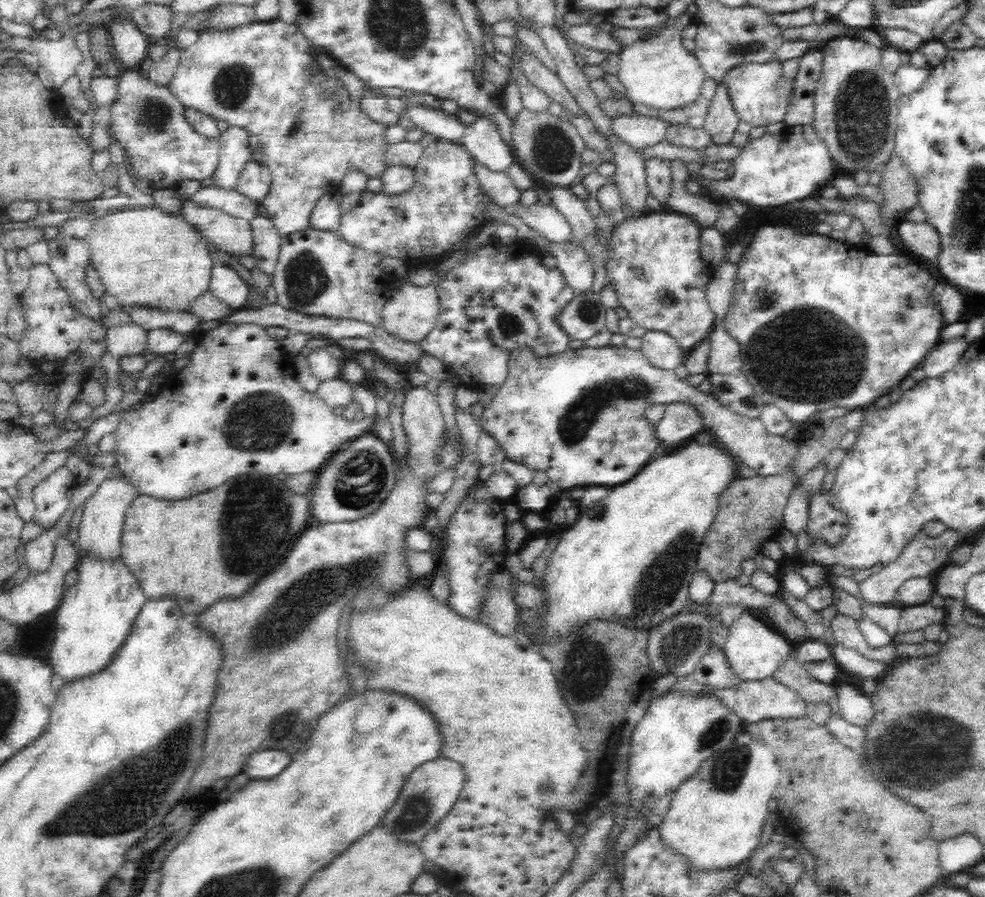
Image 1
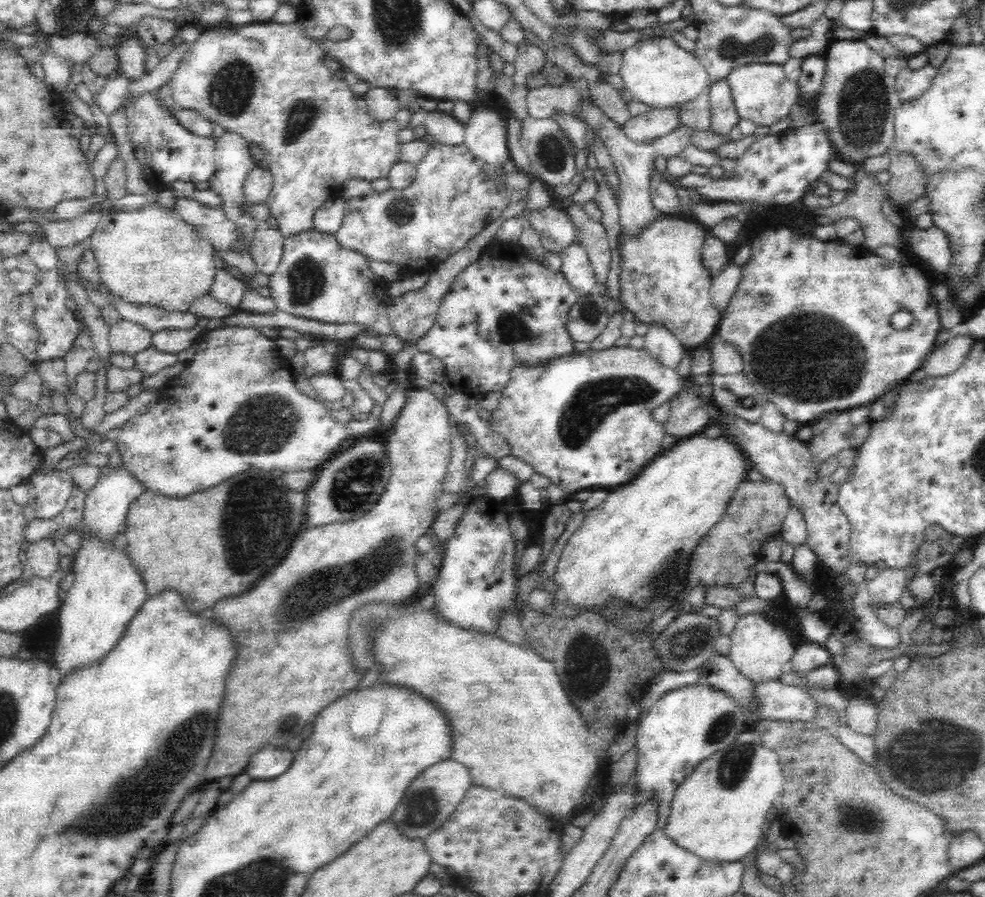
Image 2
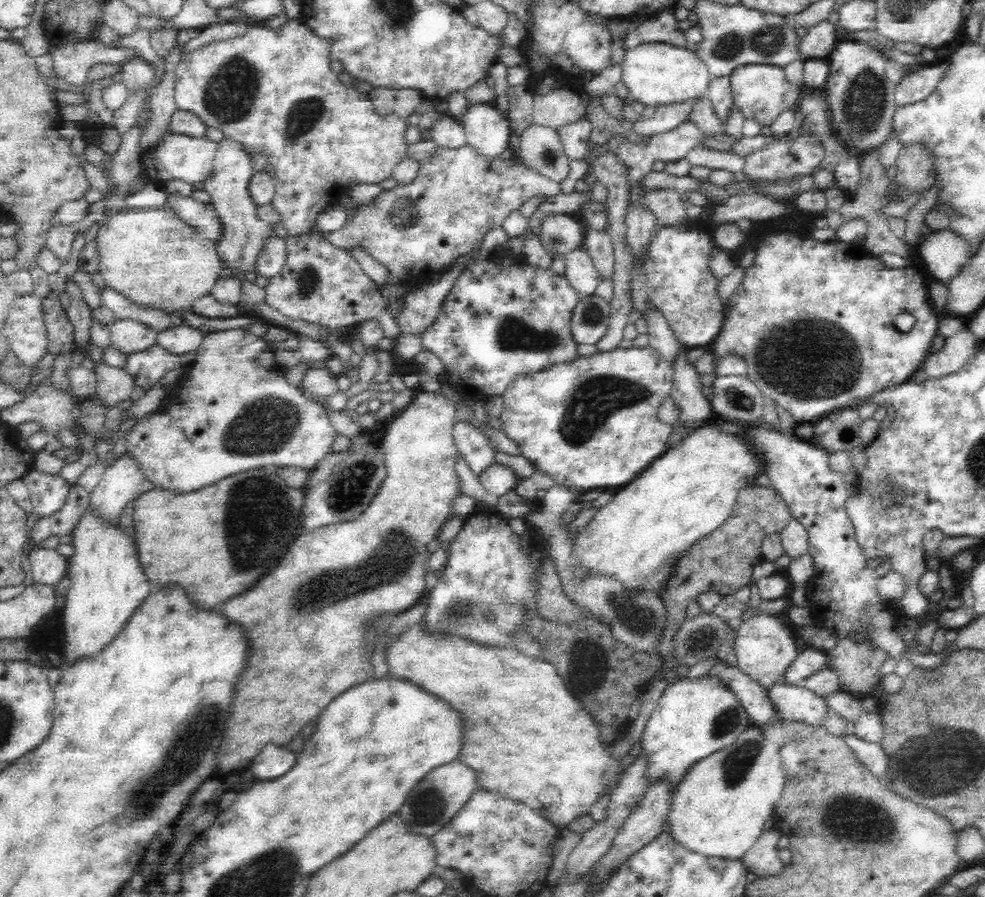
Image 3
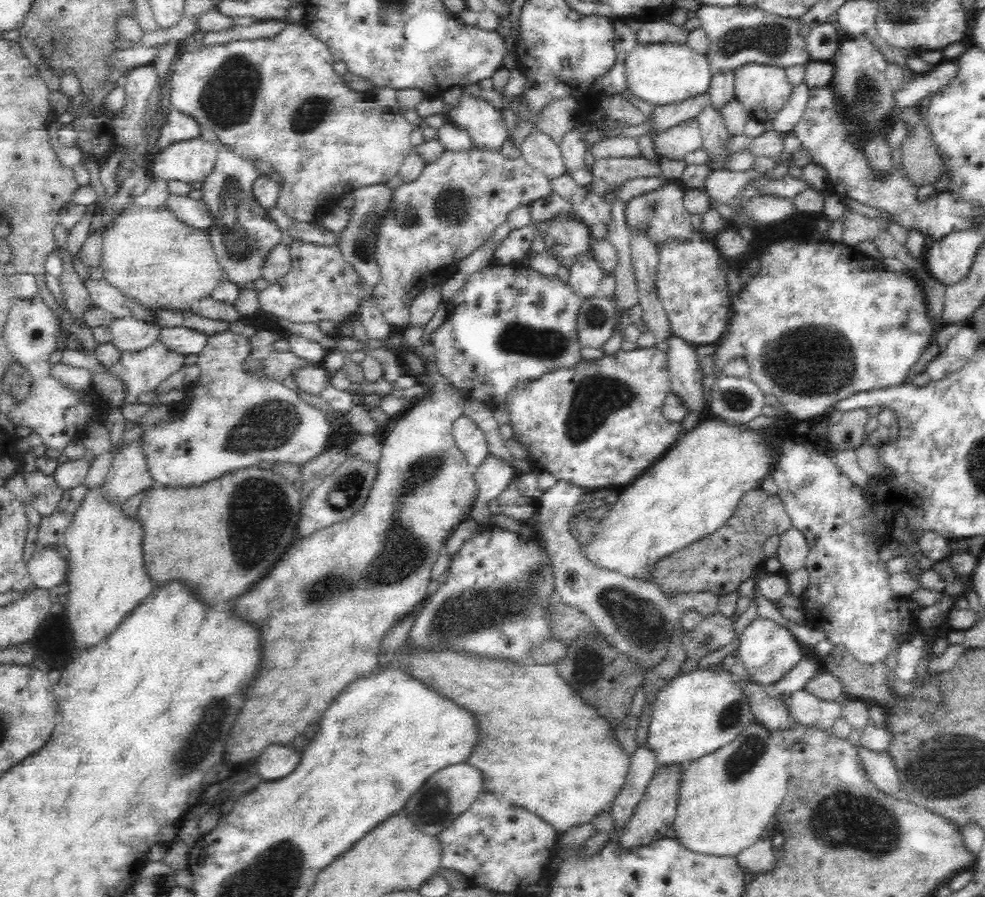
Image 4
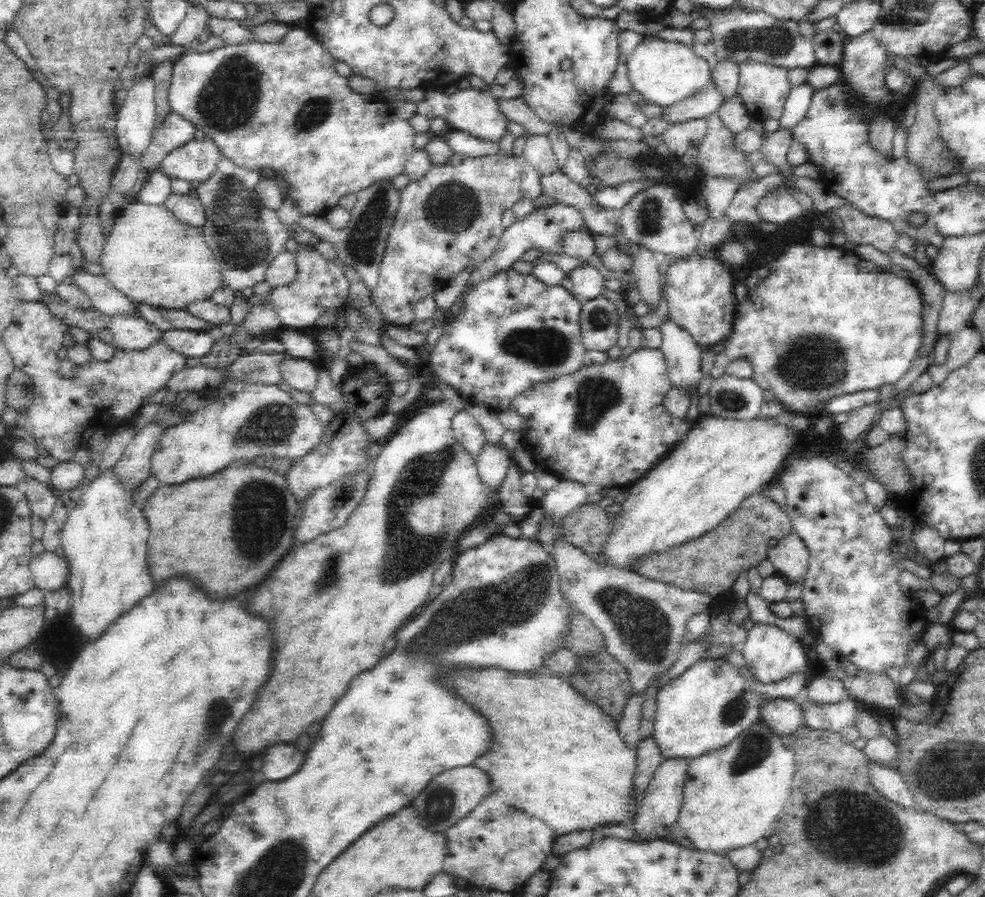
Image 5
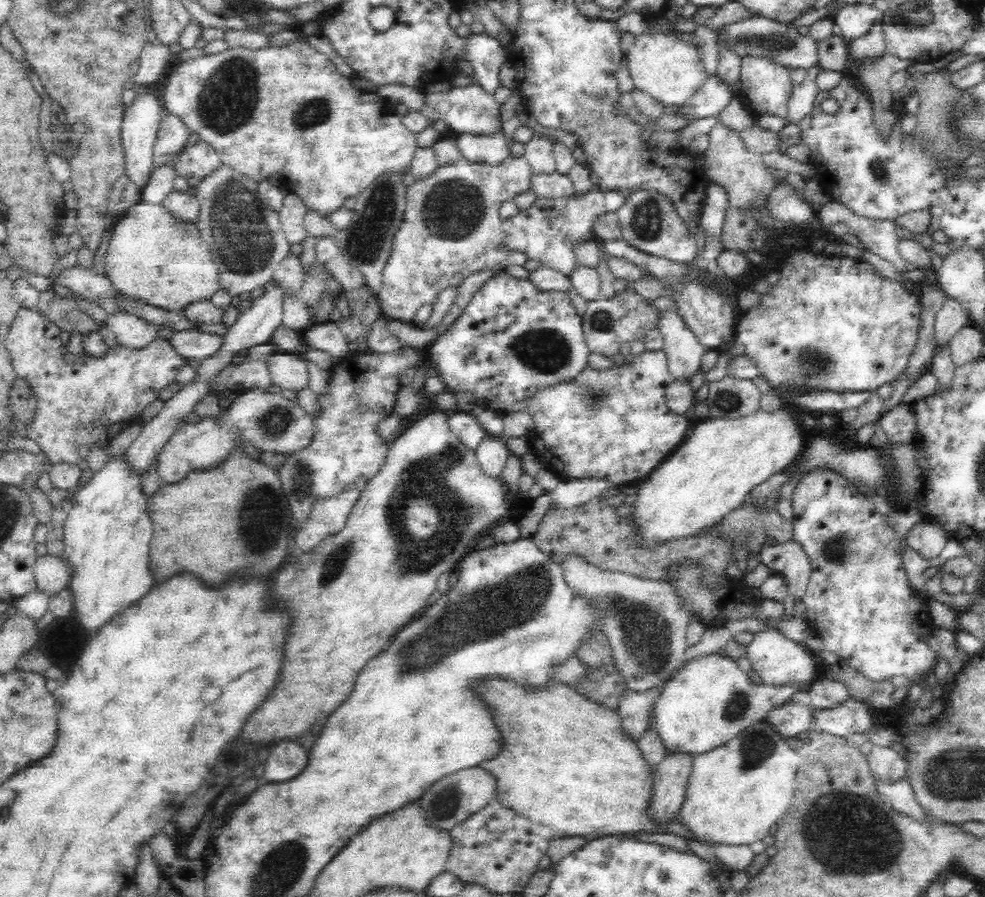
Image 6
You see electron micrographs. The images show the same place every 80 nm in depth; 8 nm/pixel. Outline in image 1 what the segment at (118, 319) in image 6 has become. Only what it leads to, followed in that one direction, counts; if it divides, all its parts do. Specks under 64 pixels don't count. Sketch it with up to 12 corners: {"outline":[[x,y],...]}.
{"outline":[[138,323],[107,330],[112,358],[146,351],[147,330]]}

